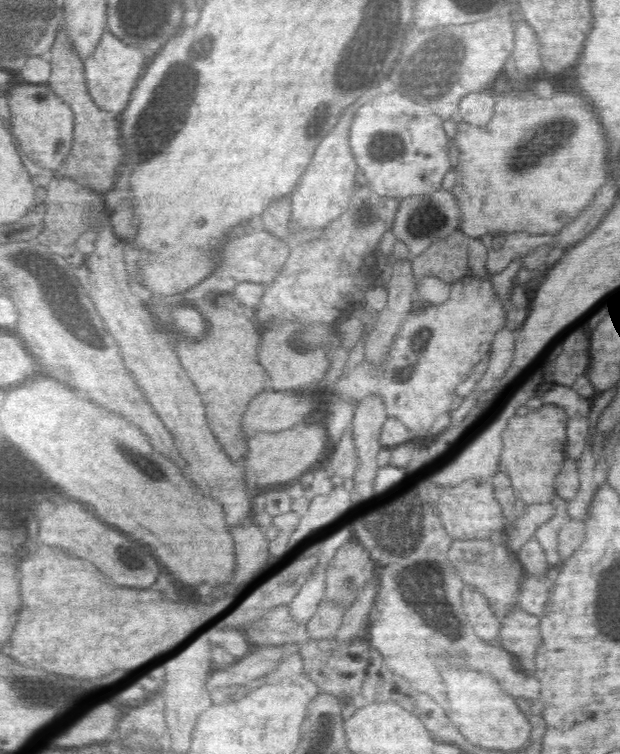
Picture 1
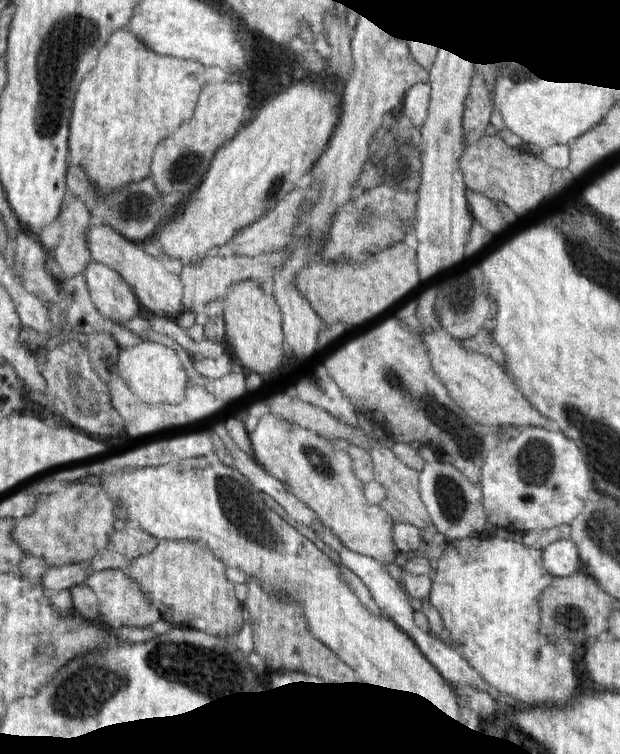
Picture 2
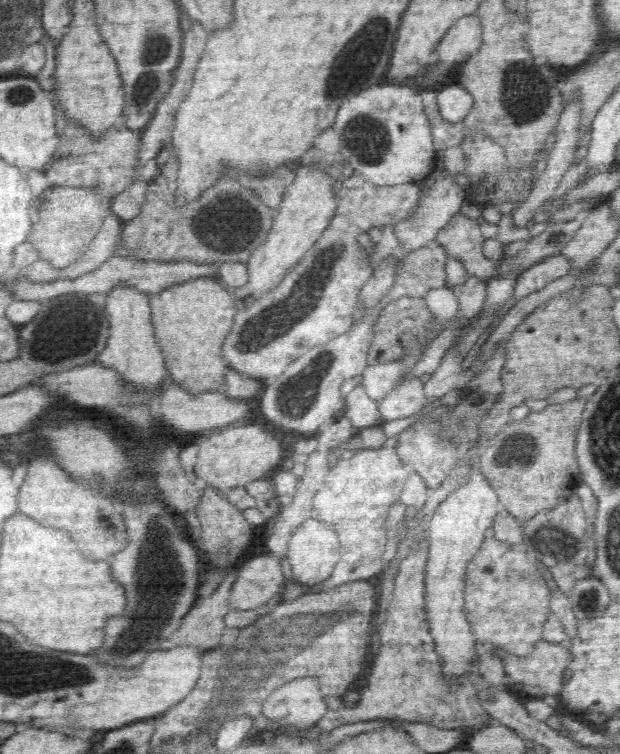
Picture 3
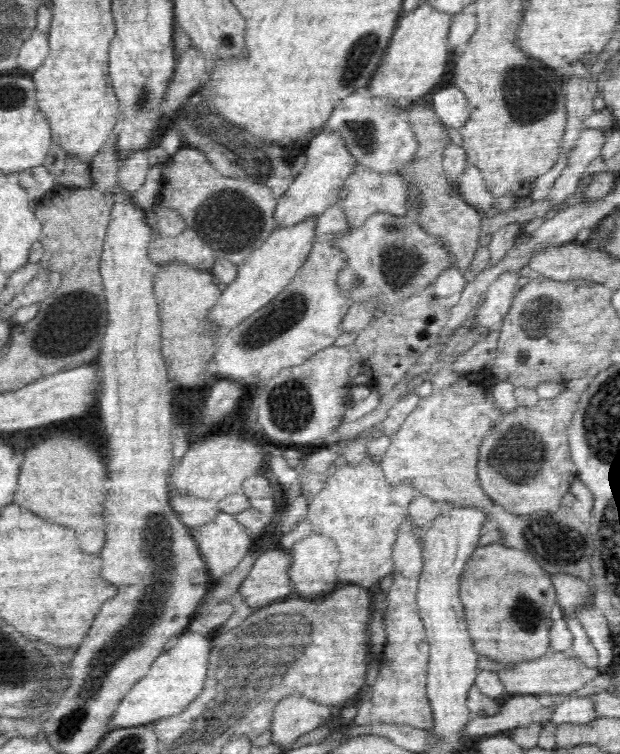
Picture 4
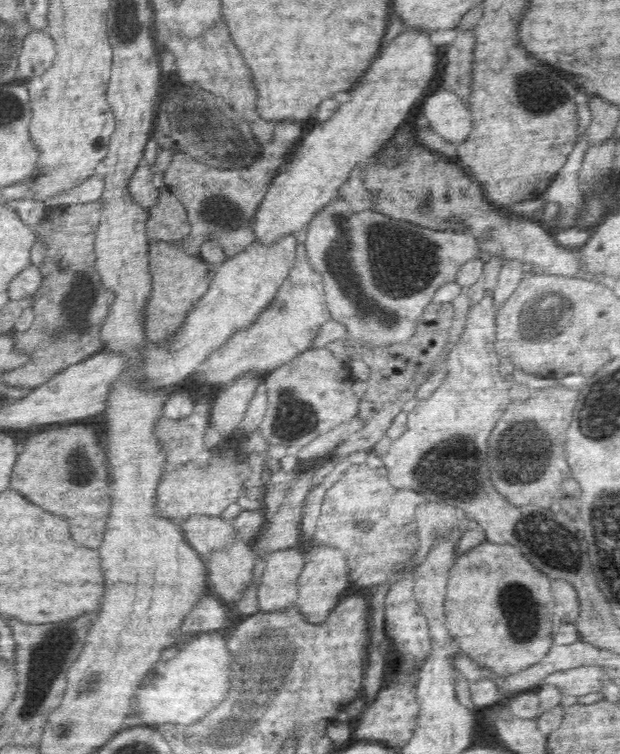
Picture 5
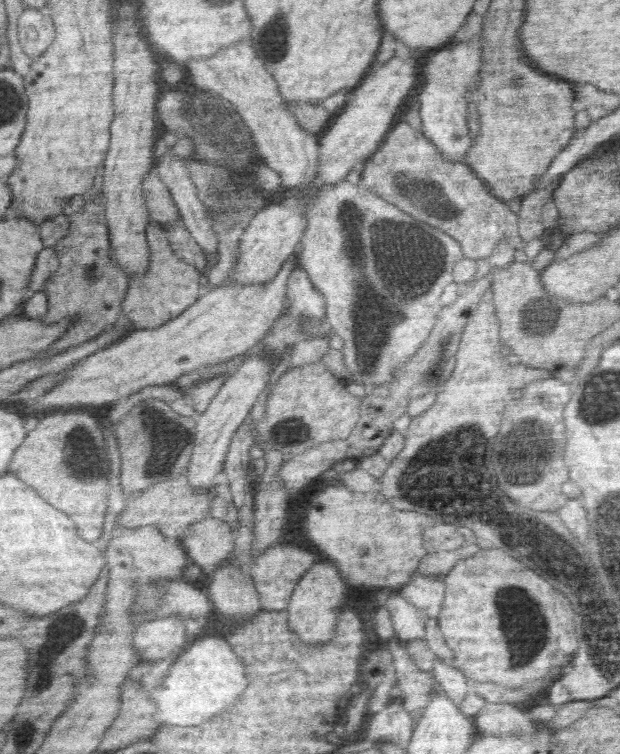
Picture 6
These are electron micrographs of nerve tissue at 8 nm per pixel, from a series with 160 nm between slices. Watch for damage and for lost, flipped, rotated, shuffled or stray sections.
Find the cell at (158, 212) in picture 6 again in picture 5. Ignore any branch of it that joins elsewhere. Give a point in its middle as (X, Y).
(140, 185)

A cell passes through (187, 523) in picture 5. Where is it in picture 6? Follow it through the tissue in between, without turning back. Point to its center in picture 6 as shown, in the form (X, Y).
(209, 543)

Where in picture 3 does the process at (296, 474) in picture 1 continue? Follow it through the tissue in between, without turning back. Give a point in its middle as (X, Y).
(242, 453)

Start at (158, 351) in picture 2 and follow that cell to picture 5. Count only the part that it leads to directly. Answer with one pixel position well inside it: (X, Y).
(324, 582)

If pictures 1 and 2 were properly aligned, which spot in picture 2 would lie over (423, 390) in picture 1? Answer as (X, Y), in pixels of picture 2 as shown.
(290, 458)

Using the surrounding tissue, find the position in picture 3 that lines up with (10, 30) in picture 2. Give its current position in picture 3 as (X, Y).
(1, 723)

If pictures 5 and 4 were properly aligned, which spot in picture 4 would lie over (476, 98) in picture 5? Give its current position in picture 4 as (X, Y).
(475, 98)

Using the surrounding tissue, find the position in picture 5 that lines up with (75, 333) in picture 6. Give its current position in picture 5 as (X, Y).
(69, 340)

